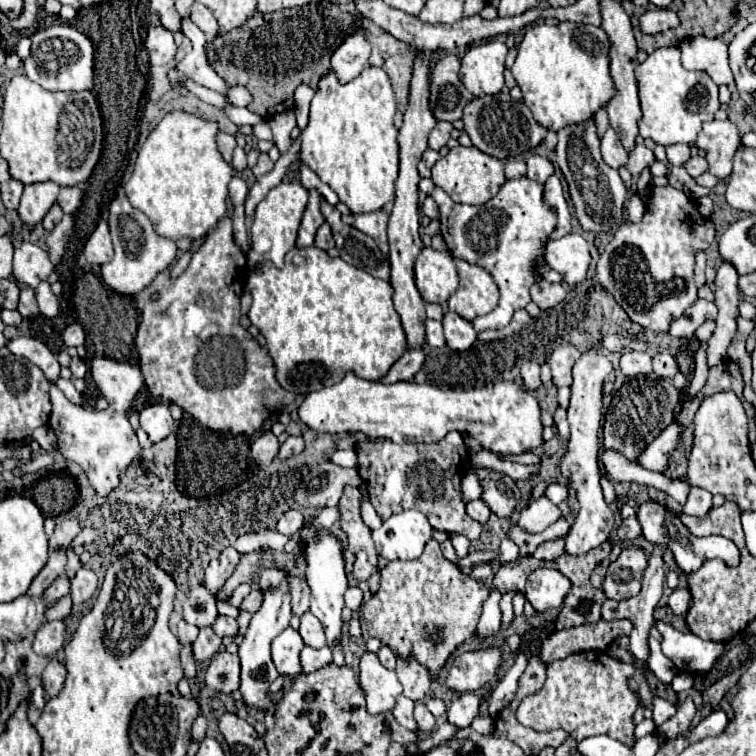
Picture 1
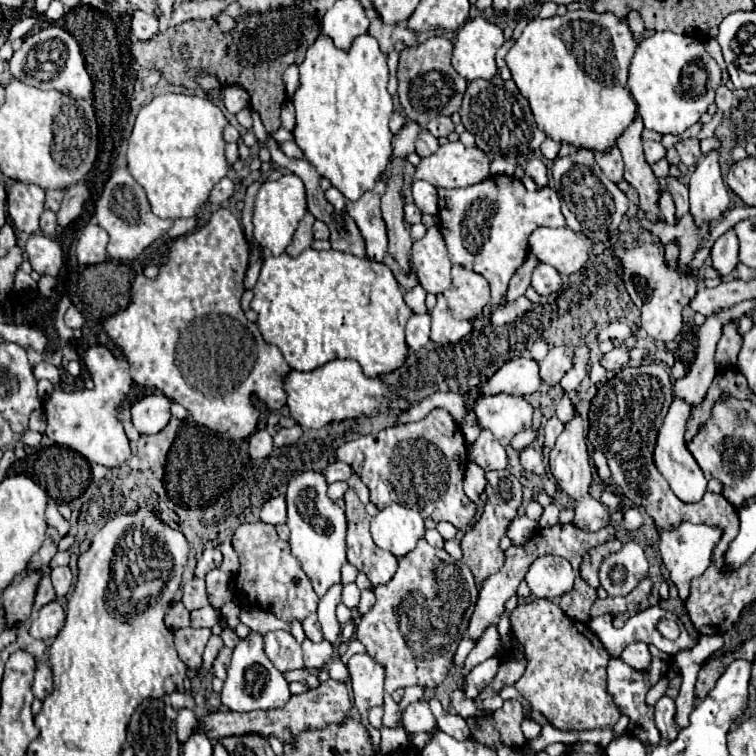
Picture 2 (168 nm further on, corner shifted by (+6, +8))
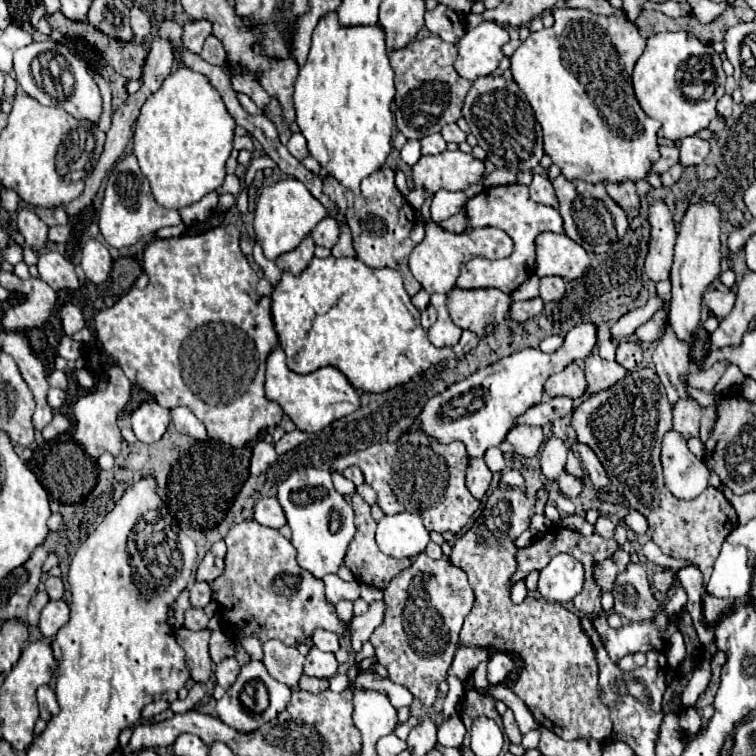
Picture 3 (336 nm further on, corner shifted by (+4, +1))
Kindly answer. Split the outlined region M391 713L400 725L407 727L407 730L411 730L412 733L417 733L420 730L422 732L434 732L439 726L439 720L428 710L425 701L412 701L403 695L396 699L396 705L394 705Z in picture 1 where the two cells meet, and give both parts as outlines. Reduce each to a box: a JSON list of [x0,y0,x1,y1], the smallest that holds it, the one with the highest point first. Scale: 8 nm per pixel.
[[391,695,419,733],[413,701,439,732]]

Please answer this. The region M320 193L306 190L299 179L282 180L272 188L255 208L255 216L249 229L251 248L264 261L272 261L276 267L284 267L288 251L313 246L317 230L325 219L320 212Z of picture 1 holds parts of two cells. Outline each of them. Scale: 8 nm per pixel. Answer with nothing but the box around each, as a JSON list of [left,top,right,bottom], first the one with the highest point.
[[249,179,309,267],[295,190,325,250]]

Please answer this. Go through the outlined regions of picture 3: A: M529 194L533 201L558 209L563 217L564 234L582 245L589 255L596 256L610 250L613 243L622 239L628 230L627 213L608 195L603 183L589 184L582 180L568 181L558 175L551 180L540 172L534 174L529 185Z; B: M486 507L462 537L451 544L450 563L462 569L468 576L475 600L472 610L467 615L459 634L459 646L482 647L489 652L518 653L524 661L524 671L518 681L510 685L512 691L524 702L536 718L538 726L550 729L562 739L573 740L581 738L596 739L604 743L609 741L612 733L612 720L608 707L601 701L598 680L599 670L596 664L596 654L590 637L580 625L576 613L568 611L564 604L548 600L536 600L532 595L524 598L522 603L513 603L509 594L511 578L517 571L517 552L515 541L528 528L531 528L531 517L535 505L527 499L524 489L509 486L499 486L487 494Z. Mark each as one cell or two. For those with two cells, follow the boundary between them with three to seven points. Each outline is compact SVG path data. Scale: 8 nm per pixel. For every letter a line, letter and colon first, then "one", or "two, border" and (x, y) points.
A: two, border (551, 180), (550, 182), (558, 202), (557, 208)
B: one

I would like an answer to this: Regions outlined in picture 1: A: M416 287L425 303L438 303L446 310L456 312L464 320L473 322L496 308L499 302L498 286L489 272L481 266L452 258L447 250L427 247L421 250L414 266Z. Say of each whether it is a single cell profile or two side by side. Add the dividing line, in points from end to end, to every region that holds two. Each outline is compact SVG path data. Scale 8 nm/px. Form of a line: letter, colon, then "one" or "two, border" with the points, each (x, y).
A: two, border (455, 259), (458, 287), (449, 297), (445, 306)

